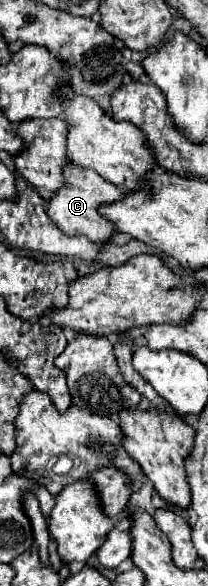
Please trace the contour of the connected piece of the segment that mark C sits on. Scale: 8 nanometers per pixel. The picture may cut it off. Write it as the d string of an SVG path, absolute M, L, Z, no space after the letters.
M66 166L64 176L68 184L56 192L56 198L48 200L48 216L52 218L52 222L58 224L64 230L64 234L82 234L82 236L88 236L92 242L110 242L112 236L116 234L116 226L110 224L108 218L104 218L98 212L98 208L122 200L126 192L106 182L100 174L88 168Z

